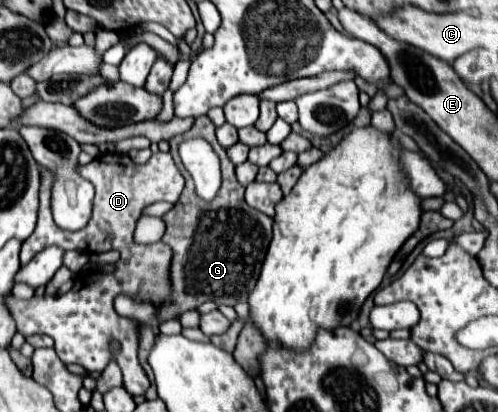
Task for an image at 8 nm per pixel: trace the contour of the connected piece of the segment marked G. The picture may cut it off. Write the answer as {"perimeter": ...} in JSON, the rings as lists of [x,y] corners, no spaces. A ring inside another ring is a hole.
{"perimeter":[[[199,116],[189,132],[173,136],[169,140],[169,146],[171,146],[169,154],[173,156],[179,172],[185,176],[185,188],[181,194],[181,200],[163,216],[167,230],[161,242],[171,246],[173,250],[171,268],[169,268],[171,294],[167,300],[163,300],[155,308],[157,322],[177,318],[185,310],[197,308],[207,300],[213,300],[217,304],[221,302],[227,306],[233,306],[235,302],[245,302],[259,278],[261,264],[271,240],[271,226],[273,226],[273,218],[249,208],[249,204],[243,200],[245,188],[237,182],[235,166],[229,162],[225,150],[219,146],[215,138],[215,126],[207,116]],[[195,136],[205,138],[221,160],[223,184],[213,202],[199,202],[193,190],[193,180],[189,178],[189,172],[183,168],[177,154],[177,144],[185,138],[195,138]]]}

